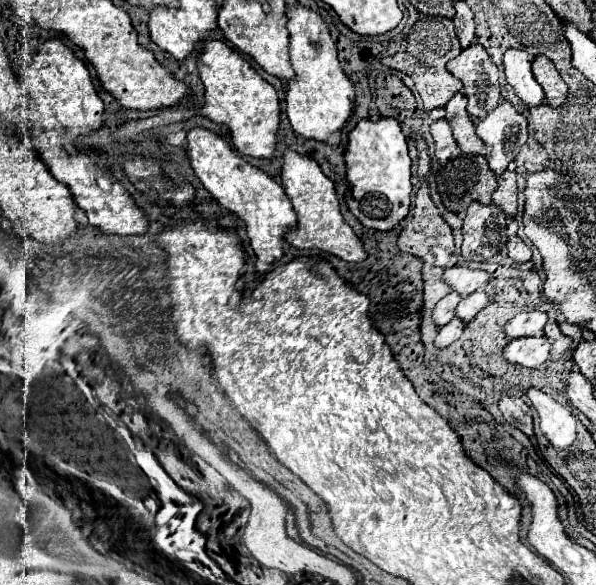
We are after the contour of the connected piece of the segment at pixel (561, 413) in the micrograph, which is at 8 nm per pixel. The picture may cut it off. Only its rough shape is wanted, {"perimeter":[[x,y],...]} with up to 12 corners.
{"perimeter":[[528,389],[540,429],[556,449],[576,439],[576,417],[540,389]]}

